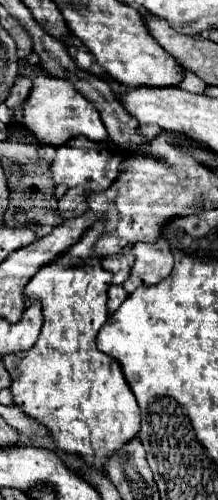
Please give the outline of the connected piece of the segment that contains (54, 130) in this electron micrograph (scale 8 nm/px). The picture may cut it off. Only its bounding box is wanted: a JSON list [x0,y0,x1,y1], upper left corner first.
[24,75,108,145]

